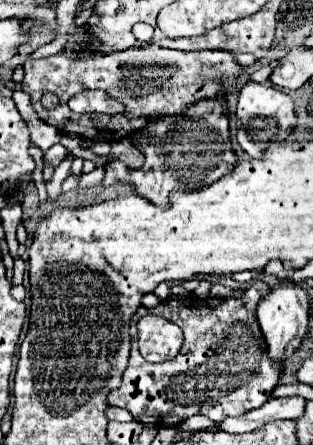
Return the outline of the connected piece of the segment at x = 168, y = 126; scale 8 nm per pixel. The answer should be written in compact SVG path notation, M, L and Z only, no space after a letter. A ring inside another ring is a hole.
M205 99L203 103L185 107L181 115L155 117L139 133L145 133L149 137L149 143L137 145L137 149L145 155L143 167L127 169L123 161L109 161L105 165L103 187L111 187L113 183L131 185L137 195L143 195L157 207L171 207L169 193L173 189L183 187L185 191L195 191L199 187L207 187L227 175L227 171L231 171L231 167L235 167L237 163L237 155L229 139L225 99Z

